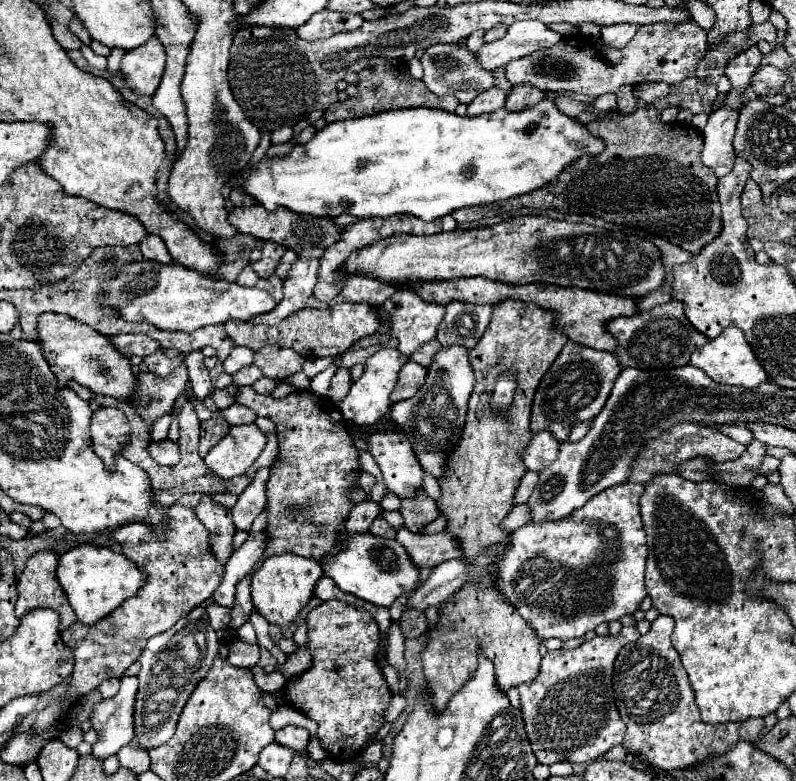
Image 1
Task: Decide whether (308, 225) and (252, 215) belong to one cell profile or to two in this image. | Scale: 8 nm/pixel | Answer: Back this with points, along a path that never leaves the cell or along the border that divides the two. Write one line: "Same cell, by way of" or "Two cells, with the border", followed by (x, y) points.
Same cell, by way of (287, 217), (261, 220)

